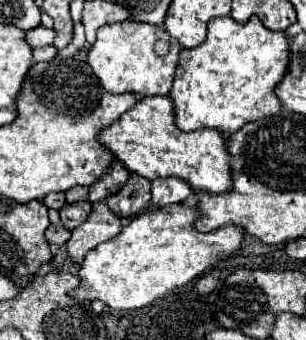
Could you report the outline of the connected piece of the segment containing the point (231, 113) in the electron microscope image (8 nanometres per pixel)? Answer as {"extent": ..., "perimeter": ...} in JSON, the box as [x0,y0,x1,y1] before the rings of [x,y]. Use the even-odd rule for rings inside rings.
{"extent":[170,16,290,134],"perimeter":[[[232,16],[214,18],[208,24],[206,40],[192,50],[180,52],[170,98],[176,108],[176,124],[184,132],[218,128],[234,134],[248,122],[276,116],[282,102],[274,96],[278,80],[290,64],[290,38],[284,32],[266,28],[258,16],[240,24]]]}

